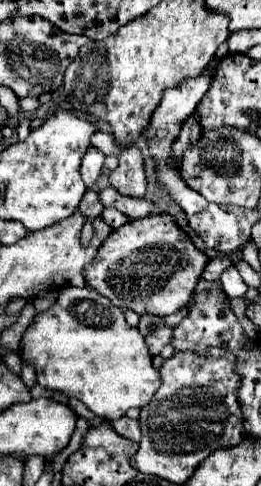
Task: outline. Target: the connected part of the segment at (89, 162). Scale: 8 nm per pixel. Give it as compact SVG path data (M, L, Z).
M95 147L87 149L87 153L83 155L81 177L83 177L87 187L91 187L99 179L99 175L101 175L101 155L103 155L103 151L99 151Z

